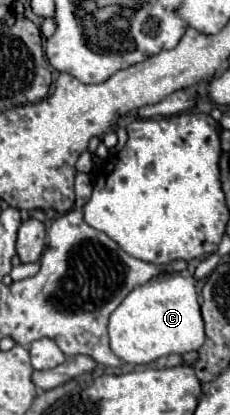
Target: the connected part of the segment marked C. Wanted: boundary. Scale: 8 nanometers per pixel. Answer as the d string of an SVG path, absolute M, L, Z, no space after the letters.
M175 273L135 287L109 319L109 339L113 353L125 363L145 365L171 353L197 351L203 341L203 319L195 291L195 279Z

